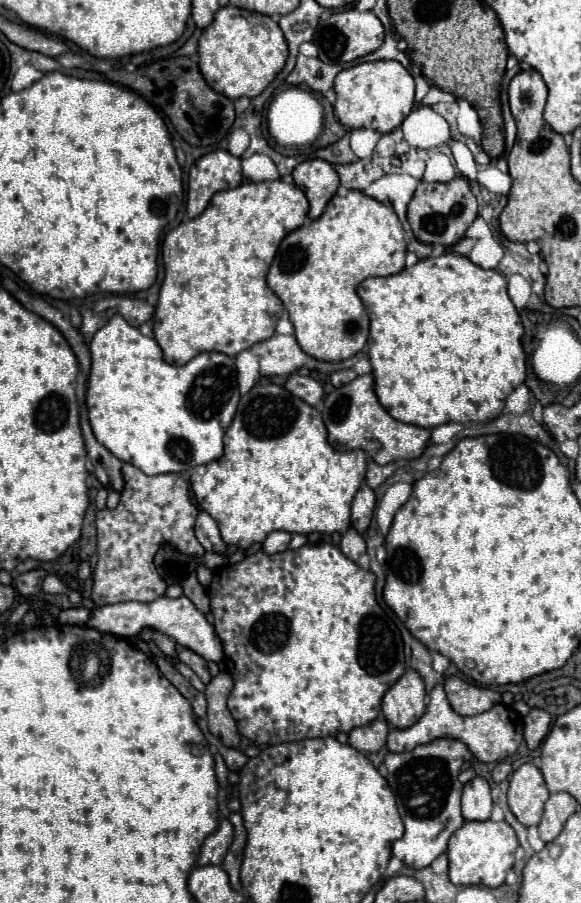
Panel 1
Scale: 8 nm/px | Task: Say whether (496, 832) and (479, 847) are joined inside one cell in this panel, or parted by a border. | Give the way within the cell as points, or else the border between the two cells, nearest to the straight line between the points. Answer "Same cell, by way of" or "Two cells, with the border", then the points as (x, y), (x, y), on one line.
Same cell, by way of (487, 840)

